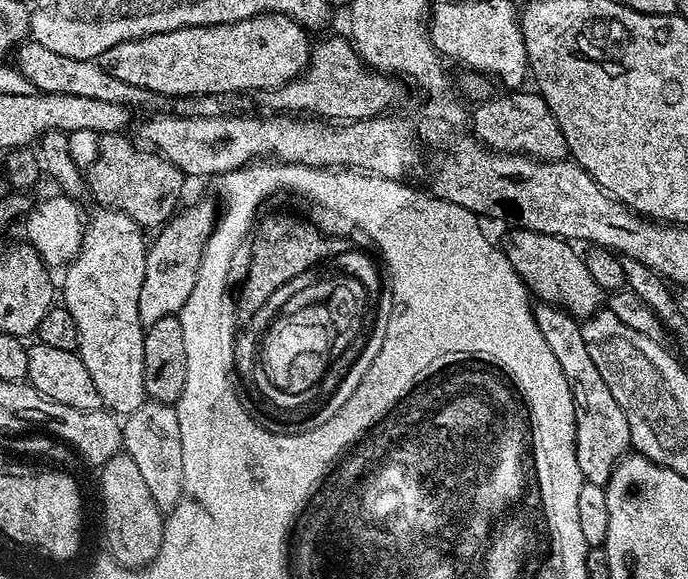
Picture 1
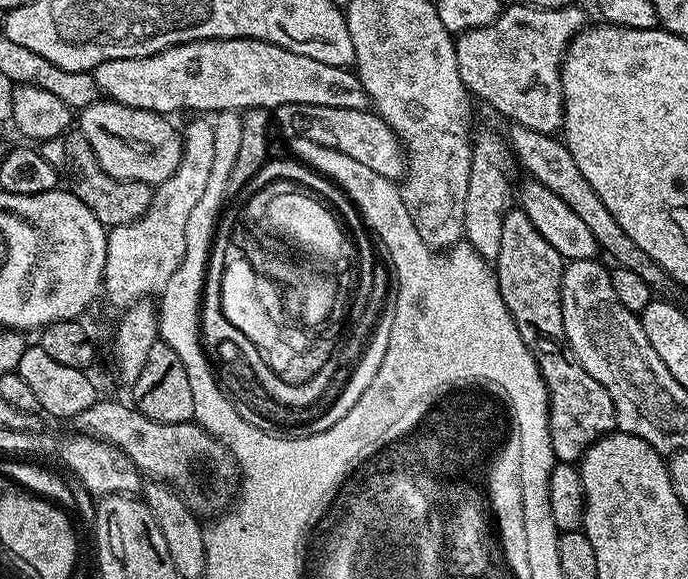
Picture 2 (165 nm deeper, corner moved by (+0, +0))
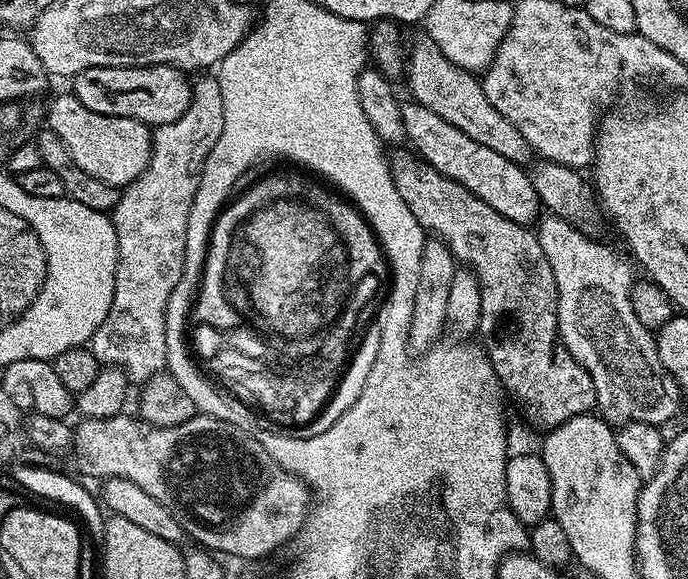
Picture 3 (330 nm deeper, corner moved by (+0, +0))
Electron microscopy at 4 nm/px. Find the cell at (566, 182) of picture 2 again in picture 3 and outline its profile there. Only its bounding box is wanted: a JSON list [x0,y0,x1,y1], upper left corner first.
[406,35,534,165]

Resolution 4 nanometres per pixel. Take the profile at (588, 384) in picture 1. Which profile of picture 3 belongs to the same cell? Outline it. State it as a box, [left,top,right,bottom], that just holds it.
[391,152,596,430]

